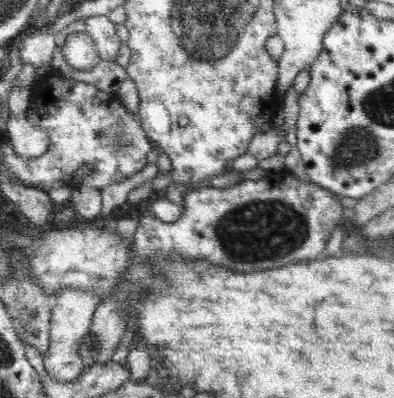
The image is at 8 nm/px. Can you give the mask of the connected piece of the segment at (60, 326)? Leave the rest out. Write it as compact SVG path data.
M65 288L52 295L52 314L50 319L50 343L47 352L43 355L45 371L57 381L76 381L83 372L83 361L79 355L81 338L89 332L92 326L94 313L97 311L101 298L92 294L90 290Z

